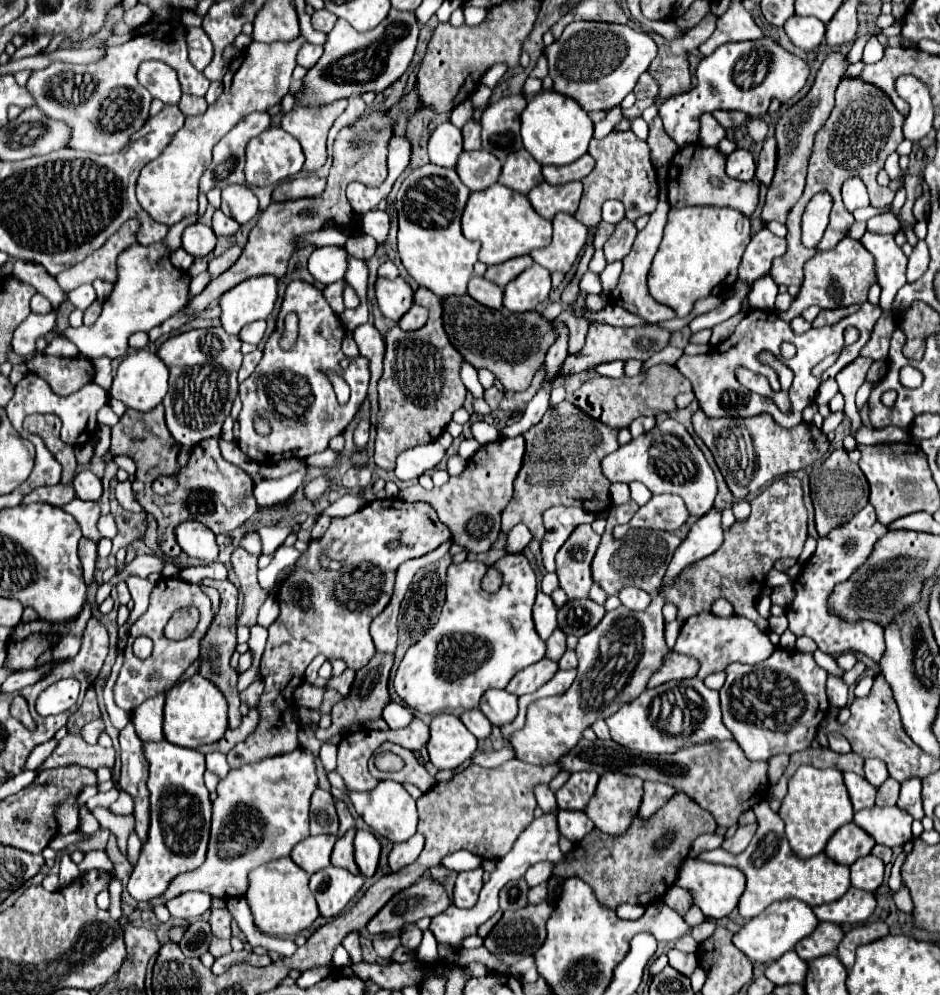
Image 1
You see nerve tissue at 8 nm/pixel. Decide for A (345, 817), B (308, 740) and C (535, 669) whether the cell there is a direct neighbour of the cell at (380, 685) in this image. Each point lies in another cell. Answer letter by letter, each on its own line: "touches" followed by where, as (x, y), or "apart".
A: apart
B: touches (318, 738)
C: apart

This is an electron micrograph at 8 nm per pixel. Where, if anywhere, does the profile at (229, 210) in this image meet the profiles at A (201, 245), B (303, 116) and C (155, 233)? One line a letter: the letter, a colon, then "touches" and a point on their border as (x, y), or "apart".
A: apart
B: apart
C: apart

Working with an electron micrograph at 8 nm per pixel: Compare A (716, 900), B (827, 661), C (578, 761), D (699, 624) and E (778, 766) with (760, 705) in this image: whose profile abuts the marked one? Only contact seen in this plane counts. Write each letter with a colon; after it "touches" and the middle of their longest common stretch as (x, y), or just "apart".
A: apart
B: touches (818, 664)
C: touches (746, 755)
D: touches (749, 663)
E: touches (778, 754)

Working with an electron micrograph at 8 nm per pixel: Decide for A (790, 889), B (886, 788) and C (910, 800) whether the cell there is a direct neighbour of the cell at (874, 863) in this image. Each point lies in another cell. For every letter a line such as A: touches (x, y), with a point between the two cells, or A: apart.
A: touches (849, 877)
B: apart
C: apart

